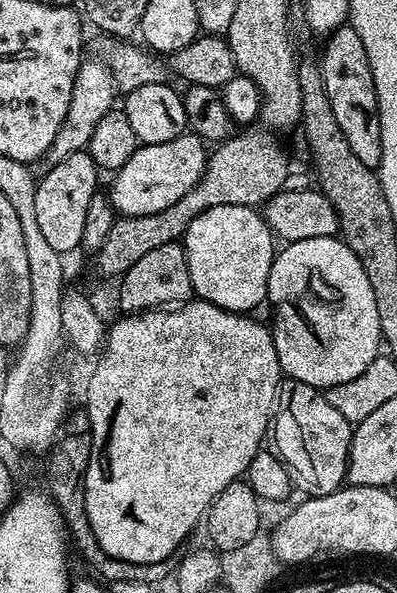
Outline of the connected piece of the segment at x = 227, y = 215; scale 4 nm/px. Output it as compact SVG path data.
M224 205L203 211L187 227L183 238L187 267L191 271L194 294L230 313L248 314L256 305L265 305L269 295L269 276L275 256L275 238L264 216L251 205Z

